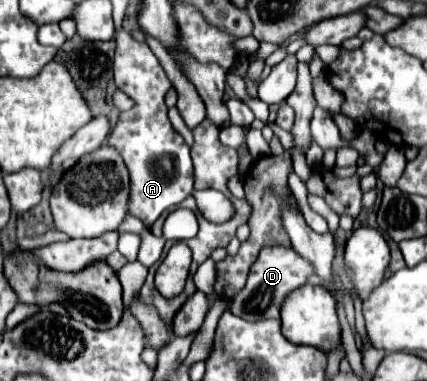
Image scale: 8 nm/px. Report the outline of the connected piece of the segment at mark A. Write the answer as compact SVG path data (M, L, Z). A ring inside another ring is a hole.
M115 22L115 32L117 32L115 34L117 60L113 66L115 84L119 90L129 94L129 98L135 102L135 108L119 116L119 122L115 124L107 142L119 150L131 174L131 214L137 216L147 228L151 228L153 222L167 208L173 208L181 204L187 196L195 194L193 162L191 162L189 146L185 144L183 136L175 132L175 128L167 118L165 94L171 88L171 82L165 70L161 68L159 60L155 58L155 54L149 50L147 44L135 44L135 40L129 38L121 22ZM165 158L171 166L165 164Z

